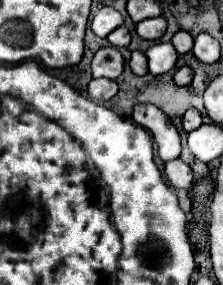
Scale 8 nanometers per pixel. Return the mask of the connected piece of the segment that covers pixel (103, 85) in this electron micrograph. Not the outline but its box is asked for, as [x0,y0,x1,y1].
[88,79,118,101]

